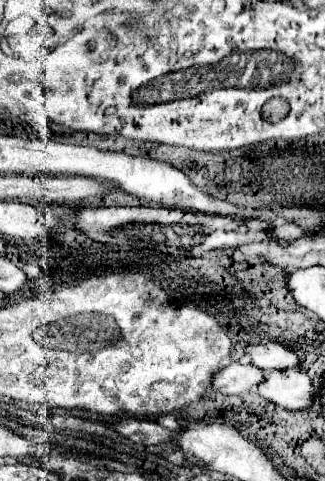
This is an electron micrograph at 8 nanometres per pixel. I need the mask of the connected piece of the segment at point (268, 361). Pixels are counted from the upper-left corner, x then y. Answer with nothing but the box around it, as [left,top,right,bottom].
[246,343,300,371]

